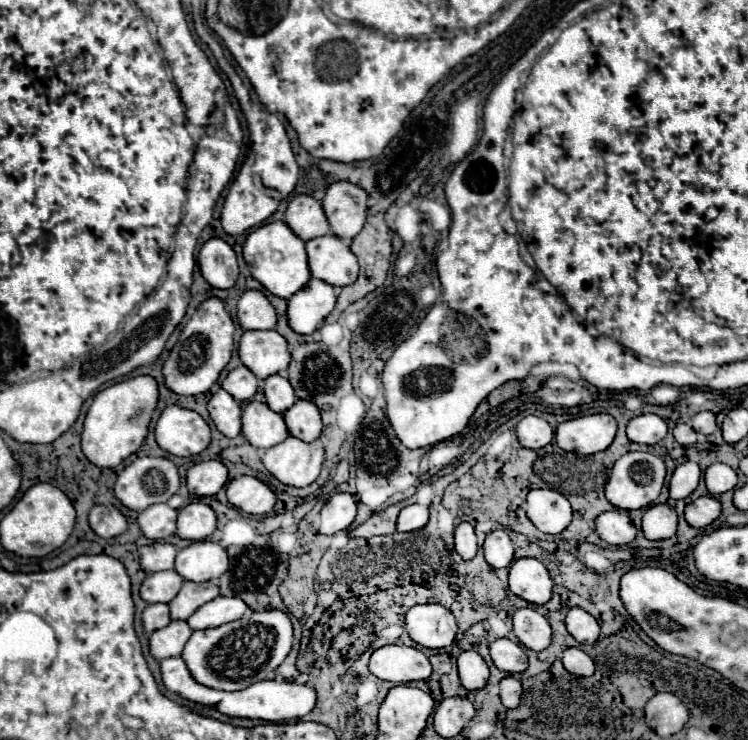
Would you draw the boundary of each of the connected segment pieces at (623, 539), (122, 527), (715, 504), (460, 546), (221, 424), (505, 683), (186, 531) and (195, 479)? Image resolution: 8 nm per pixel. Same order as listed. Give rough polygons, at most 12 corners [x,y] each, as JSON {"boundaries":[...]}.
{"boundaries":[[[620,510],[596,518],[596,534],[614,546],[636,538],[636,526]],[[112,504],[90,510],[90,526],[102,538],[128,530],[126,516]],[[712,496],[688,502],[684,516],[692,528],[704,528],[720,516]],[[460,522],[454,532],[456,552],[472,560],[478,552],[470,522]],[[218,390],[208,402],[216,428],[234,438],[242,432],[242,404]],[[500,680],[500,700],[506,708],[518,708],[522,698],[520,680]],[[204,502],[178,510],[176,534],[206,540],[216,530],[216,512]],[[220,460],[190,466],[186,486],[214,496],[228,480]]]}

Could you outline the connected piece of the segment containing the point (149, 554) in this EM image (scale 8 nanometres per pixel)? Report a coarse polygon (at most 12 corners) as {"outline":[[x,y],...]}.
{"outline":[[168,542],[140,548],[146,572],[174,568],[178,548]]}

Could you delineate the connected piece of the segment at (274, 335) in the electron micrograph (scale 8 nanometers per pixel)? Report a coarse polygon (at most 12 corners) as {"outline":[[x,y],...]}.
{"outline":[[246,330],[240,360],[258,378],[290,364],[276,330]]}

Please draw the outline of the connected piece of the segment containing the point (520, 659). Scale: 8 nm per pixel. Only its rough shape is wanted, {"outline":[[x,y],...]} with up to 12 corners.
{"outline":[[508,638],[490,644],[498,670],[524,672],[524,648]]}

